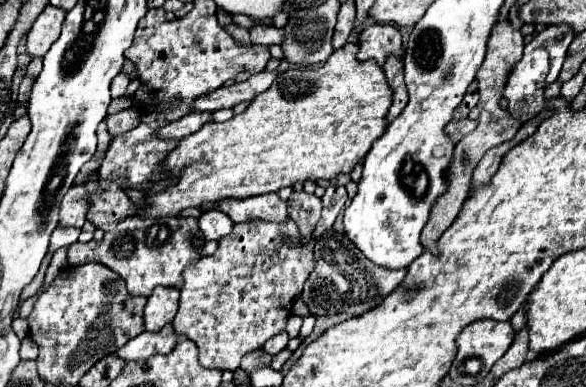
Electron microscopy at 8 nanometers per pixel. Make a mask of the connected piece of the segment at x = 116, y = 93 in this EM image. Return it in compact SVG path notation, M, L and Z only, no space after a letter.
M120 72L120 75L117 75L111 83L111 97L114 97L114 99L116 99L116 97L124 97L124 91L126 91L130 80L128 75Z

